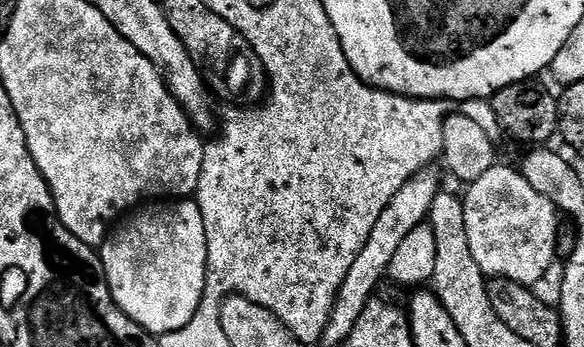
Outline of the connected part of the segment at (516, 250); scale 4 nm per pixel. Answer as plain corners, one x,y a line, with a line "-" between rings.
492,167
477,183
467,184
468,192
463,192
470,253
485,276
534,285
557,258
558,212
555,203
538,193
517,168
502,167

